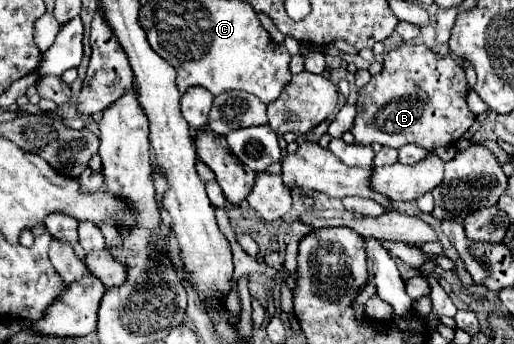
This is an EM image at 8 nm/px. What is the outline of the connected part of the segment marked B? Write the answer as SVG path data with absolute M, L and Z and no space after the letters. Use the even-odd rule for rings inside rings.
M404 45L384 55L382 73L374 75L368 85L360 89L356 101L356 119L350 127L358 145L384 145L400 149L402 145L418 145L428 151L436 147L454 147L462 135L472 127L476 115L466 105L466 79L464 69L452 59L432 53L426 45Z

